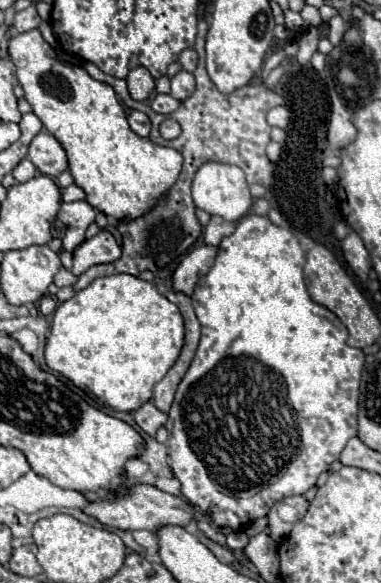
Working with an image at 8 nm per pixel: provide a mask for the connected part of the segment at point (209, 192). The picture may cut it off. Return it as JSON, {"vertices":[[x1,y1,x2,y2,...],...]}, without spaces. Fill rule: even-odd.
{"vertices":[[208,161,200,165,192,181,192,199,198,209,204,209,210,215,220,215,226,221,238,221,252,207,252,195,248,191,248,183,244,179,244,171,236,165]]}

